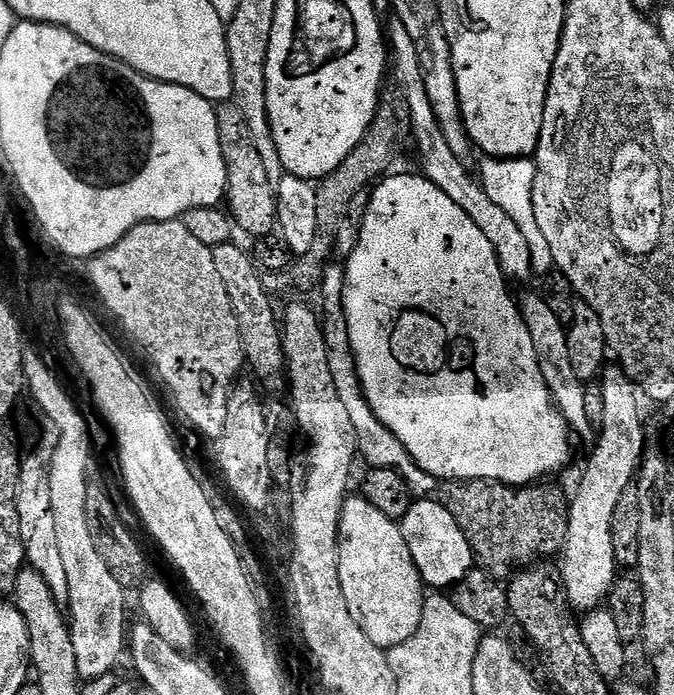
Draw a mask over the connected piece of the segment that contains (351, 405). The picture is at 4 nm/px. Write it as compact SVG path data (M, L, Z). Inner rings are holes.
M336 310L336 312L330 313L328 320L326 316L324 337L328 343L330 374L334 377L334 386L338 386L338 398L342 398L342 402L350 414L350 422L354 422L356 446L359 455L362 457L362 460L365 460L365 465L368 468L398 470L398 474L402 474L402 478L406 478L410 490L417 497L427 497L429 494L437 491L438 481L436 477L416 465L414 458L406 450L406 446L402 446L402 442L398 442L395 434L377 418L374 410L370 406L370 402L364 396L364 387L360 381L359 368L356 365L356 355L352 349L348 328L349 325L343 311Z

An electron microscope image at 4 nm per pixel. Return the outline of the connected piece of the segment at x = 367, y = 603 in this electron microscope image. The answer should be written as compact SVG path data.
M352 494L344 502L340 539L338 578L346 606L350 606L350 614L356 619L358 626L362 626L366 638L370 638L370 642L374 642L379 648L387 650L406 642L422 622L426 585L410 558L410 546L406 546L406 538L402 538L399 523L382 514L382 510L365 500L363 495Z

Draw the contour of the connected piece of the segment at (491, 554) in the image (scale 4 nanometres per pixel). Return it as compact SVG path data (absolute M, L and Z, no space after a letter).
M450 480L441 483L438 488L438 499L441 504L454 514L454 522L462 526L462 534L466 534L466 542L470 542L475 563L493 578L504 582L515 570L526 569L535 565L543 556L552 556L561 551L568 541L568 509L569 497L564 497L560 488L543 488L537 482L531 486L499 484L497 480Z

